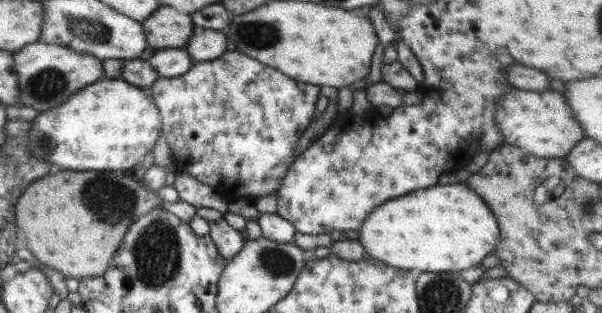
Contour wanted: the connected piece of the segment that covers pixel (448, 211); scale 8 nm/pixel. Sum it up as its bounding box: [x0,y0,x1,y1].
[357,183,498,272]

